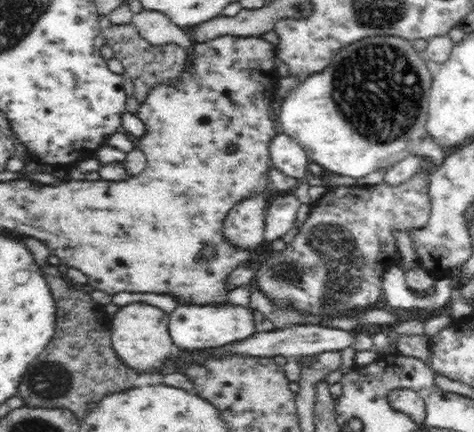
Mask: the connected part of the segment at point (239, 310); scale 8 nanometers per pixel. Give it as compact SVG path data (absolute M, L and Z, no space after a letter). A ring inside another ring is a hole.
M182 304L169 313L169 319L169 334L174 347L179 349L217 349L252 338L259 331L252 310L233 304L221 306Z

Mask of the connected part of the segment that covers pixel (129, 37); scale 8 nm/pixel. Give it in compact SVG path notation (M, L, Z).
M107 15L99 17L99 27L100 34L106 41L105 45L112 48L113 57L122 63L125 74L130 76L134 89L133 96L139 103L147 100L155 85L178 84L182 80L187 52L181 46L174 43L152 46L140 36L132 23L117 25L112 23Z

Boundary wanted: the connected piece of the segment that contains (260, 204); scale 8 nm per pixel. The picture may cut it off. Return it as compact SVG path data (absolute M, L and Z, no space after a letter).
M256 195L237 202L223 222L223 235L236 247L254 250L265 240L264 218L268 196Z

